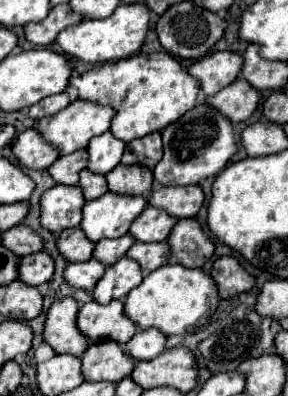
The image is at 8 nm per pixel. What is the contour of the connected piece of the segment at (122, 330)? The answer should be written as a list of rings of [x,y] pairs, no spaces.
[[[94,301],[86,303],[78,311],[76,321],[80,333],[84,333],[84,337],[88,337],[92,343],[126,343],[136,333],[136,325],[124,317],[122,307],[122,301],[110,301],[108,305],[96,305]]]

